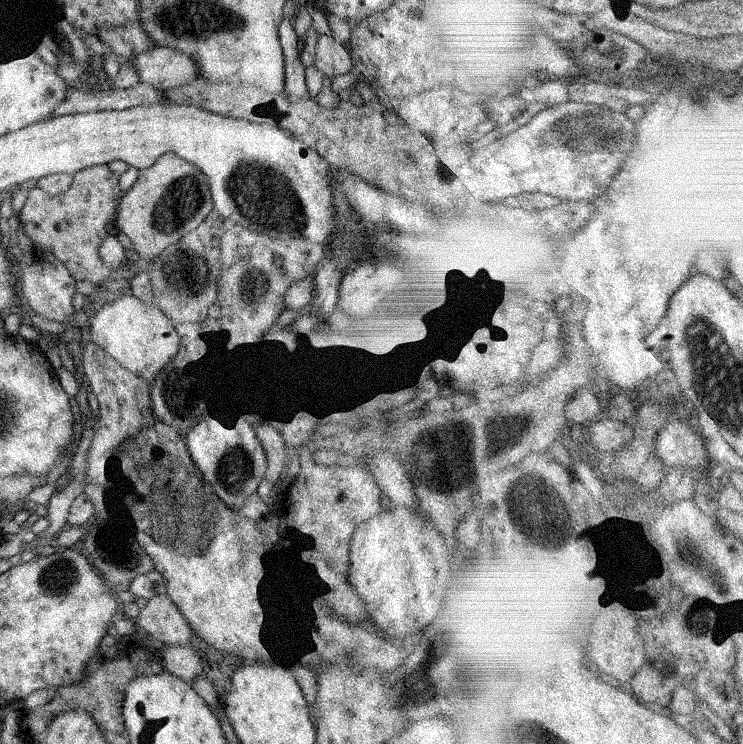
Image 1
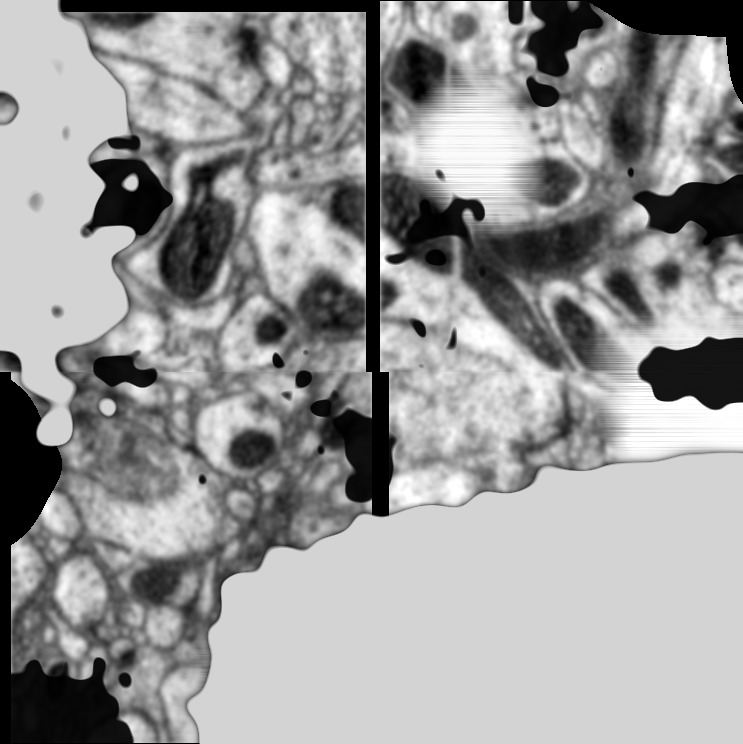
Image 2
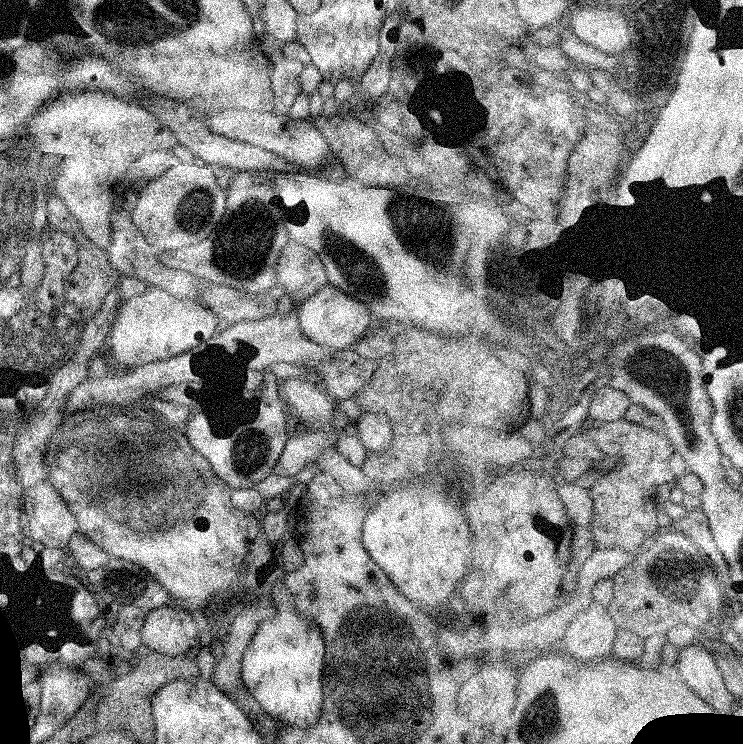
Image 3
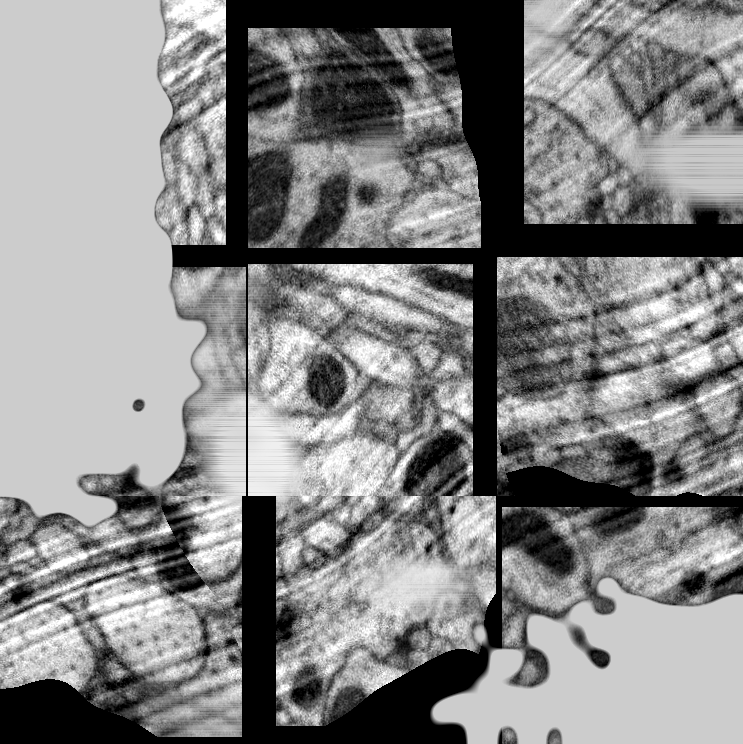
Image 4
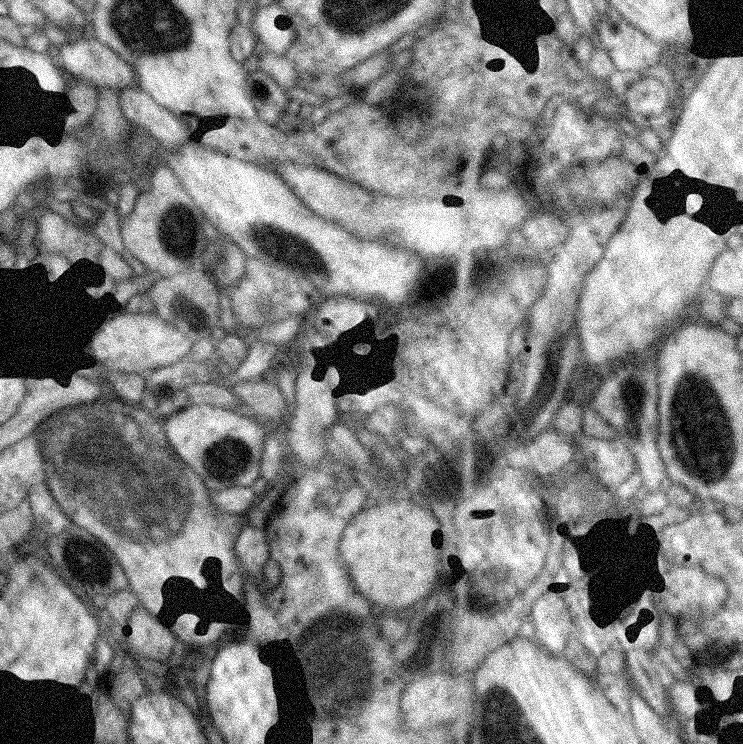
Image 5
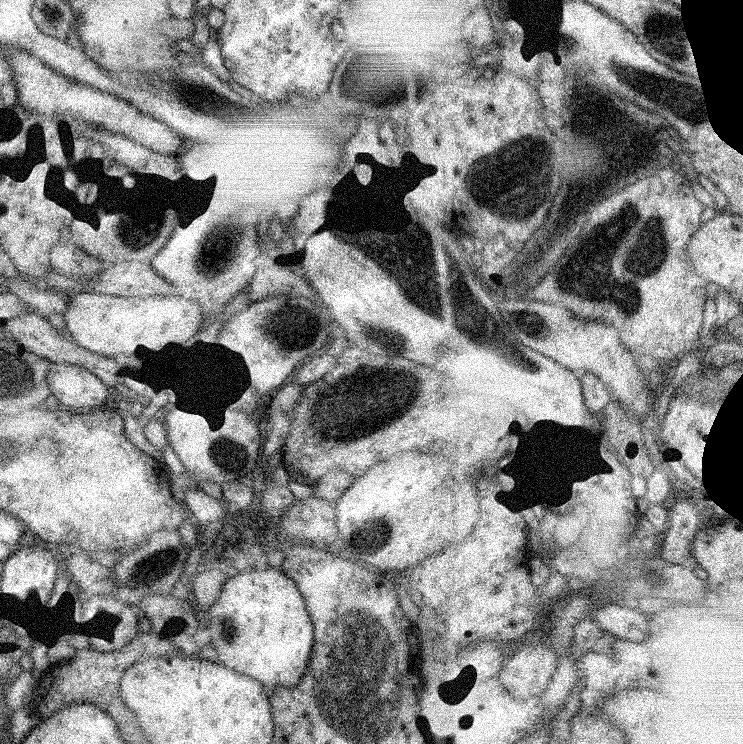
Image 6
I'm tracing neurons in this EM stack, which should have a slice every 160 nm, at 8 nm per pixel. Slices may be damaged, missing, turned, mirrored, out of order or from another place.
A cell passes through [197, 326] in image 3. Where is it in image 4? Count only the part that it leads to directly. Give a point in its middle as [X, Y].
[356, 471]

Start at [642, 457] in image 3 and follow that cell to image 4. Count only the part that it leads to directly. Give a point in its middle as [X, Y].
[547, 162]

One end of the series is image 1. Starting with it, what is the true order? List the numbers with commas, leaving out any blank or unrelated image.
1, 5, 3, 2, 6, 4

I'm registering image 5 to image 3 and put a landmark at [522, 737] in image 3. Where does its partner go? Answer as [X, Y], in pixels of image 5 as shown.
[484, 723]

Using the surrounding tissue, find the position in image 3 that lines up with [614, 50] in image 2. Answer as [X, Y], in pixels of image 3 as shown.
[634, 21]

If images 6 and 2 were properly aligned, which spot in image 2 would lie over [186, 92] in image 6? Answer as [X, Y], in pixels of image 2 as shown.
[218, 70]

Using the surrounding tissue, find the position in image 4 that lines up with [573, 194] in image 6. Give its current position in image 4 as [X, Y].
[291, 113]

